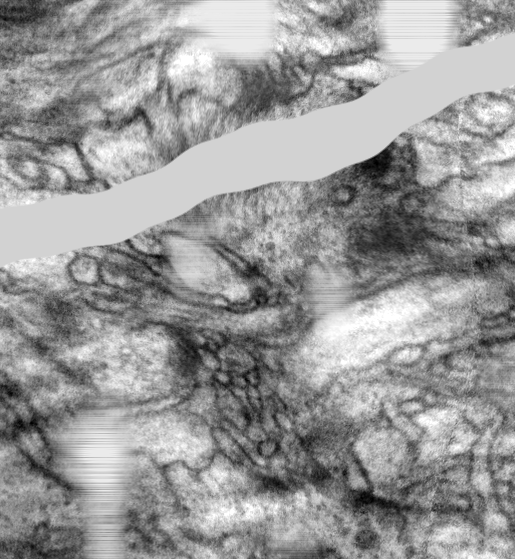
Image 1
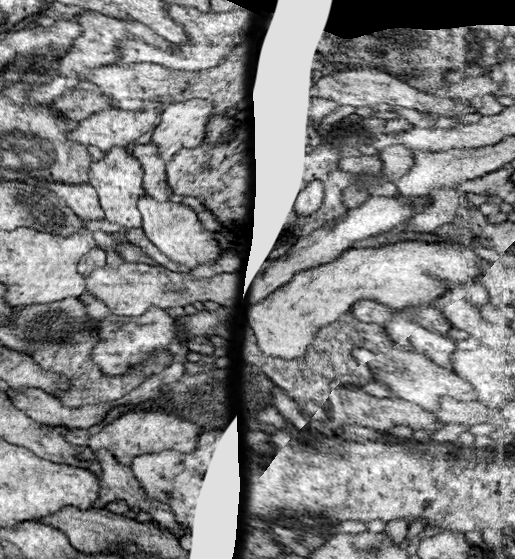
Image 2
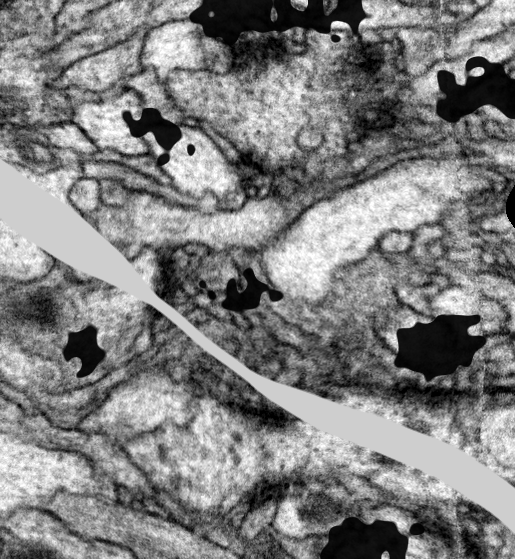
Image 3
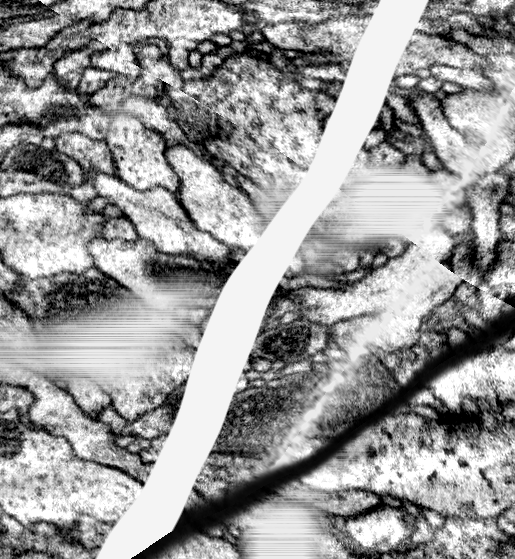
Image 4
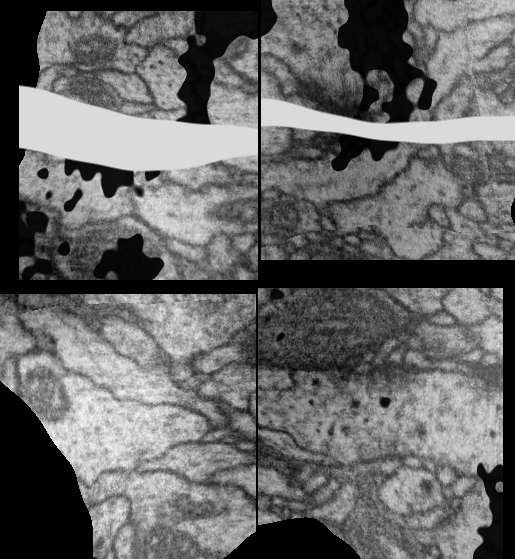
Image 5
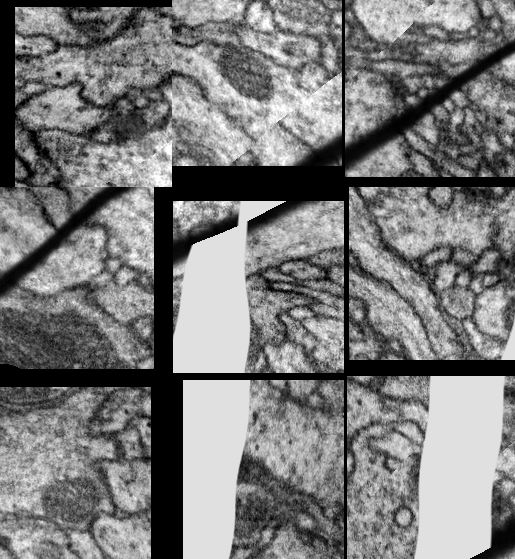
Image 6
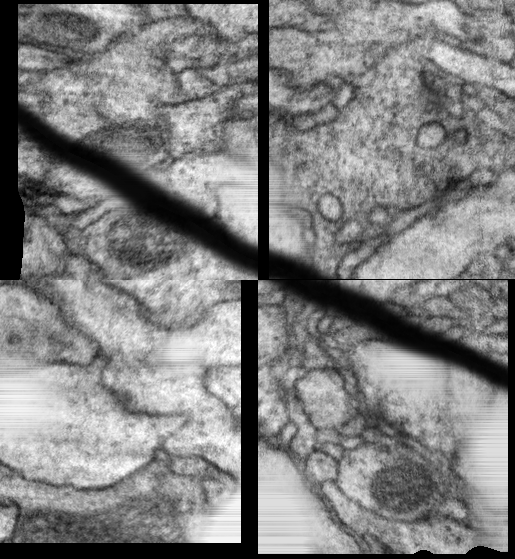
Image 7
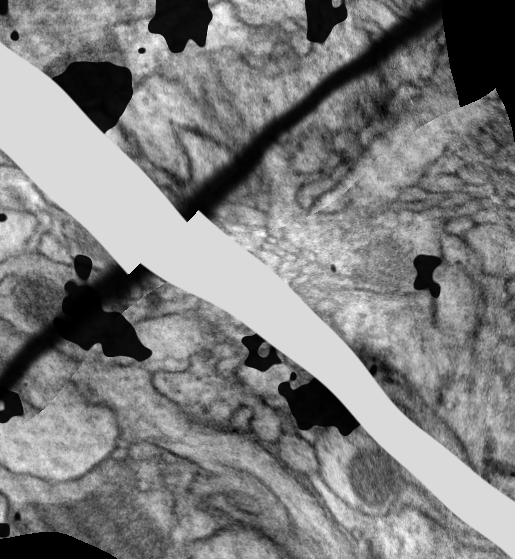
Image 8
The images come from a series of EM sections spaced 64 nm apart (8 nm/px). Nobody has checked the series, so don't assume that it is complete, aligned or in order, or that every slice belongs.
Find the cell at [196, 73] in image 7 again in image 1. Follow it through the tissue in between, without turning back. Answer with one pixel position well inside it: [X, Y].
[122, 44]

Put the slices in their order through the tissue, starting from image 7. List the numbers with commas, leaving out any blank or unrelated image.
7, 8, 6, 1, 3, 2, 5, 4

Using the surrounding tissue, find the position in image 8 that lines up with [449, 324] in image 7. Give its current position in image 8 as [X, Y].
[466, 198]

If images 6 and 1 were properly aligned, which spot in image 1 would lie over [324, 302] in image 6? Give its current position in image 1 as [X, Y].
[441, 392]

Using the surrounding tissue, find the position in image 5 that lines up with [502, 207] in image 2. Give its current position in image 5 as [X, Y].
[510, 86]

